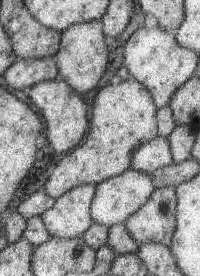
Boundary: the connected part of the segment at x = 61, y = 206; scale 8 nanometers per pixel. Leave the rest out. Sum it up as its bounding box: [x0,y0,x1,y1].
[40,185,95,239]

